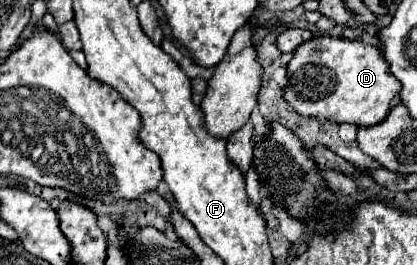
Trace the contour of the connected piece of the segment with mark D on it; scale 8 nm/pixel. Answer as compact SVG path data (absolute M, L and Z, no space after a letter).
M314 37L294 53L292 61L288 63L288 81L290 85L284 89L284 99L304 117L320 117L326 121L336 123L354 123L358 127L378 125L386 119L390 111L392 99L398 95L398 81L390 75L388 63L378 55L378 47L362 41L348 41L348 39L332 39L332 37Z

